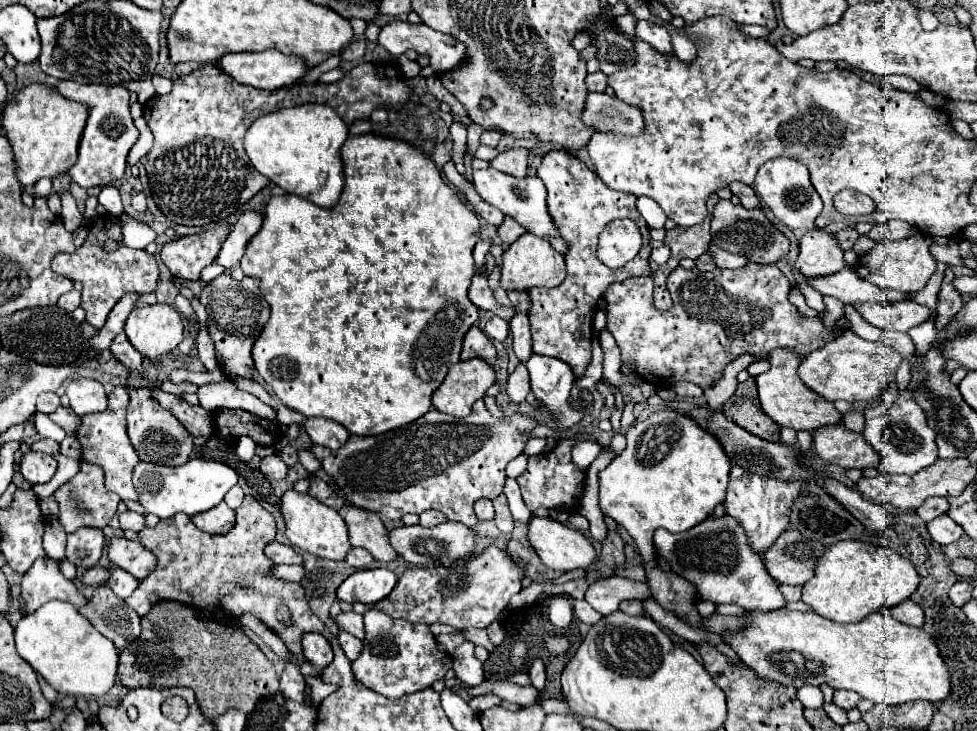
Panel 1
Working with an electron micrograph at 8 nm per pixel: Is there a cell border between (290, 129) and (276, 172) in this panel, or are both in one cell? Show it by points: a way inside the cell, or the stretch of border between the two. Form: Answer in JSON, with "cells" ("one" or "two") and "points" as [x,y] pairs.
{"cells":"one","points":[[277,170]]}

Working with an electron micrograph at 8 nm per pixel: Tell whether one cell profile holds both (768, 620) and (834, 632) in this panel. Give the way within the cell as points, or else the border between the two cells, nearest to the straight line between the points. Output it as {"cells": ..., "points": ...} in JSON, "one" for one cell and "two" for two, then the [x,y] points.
{"cells":"one","points":[[801,630]]}

